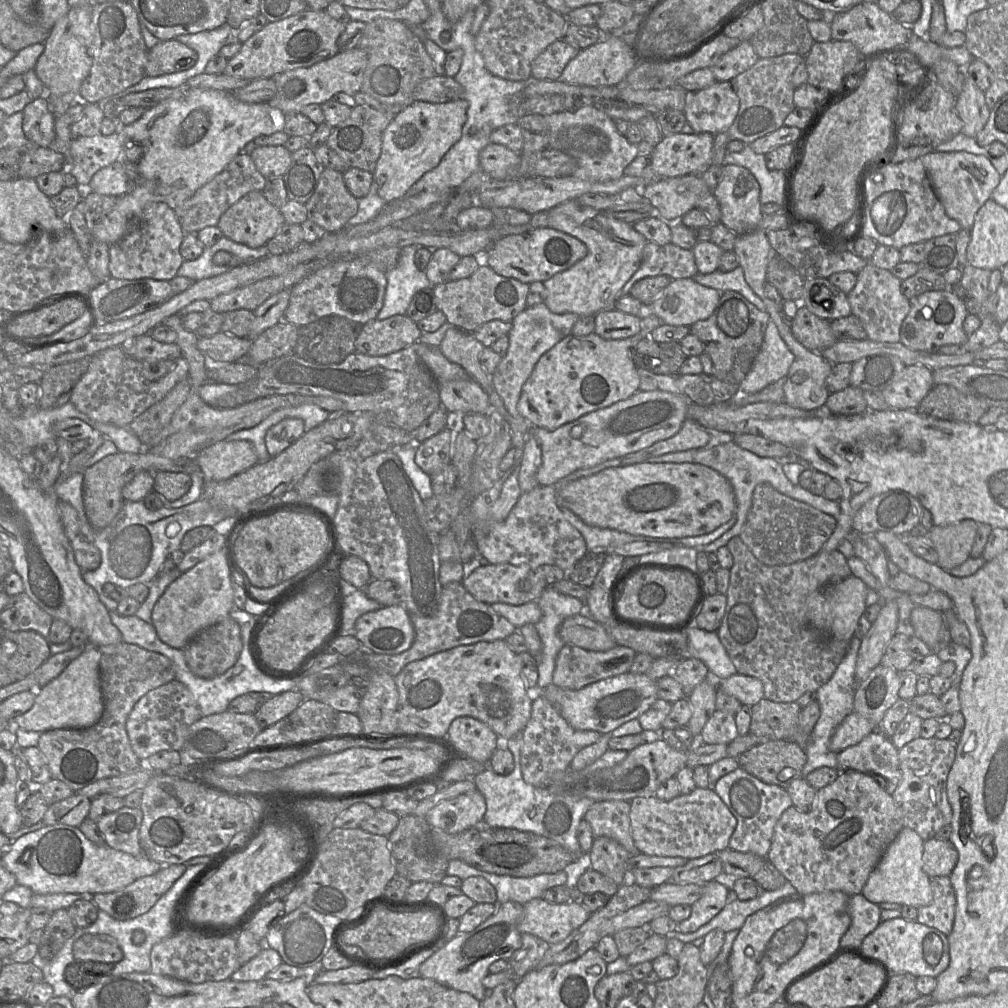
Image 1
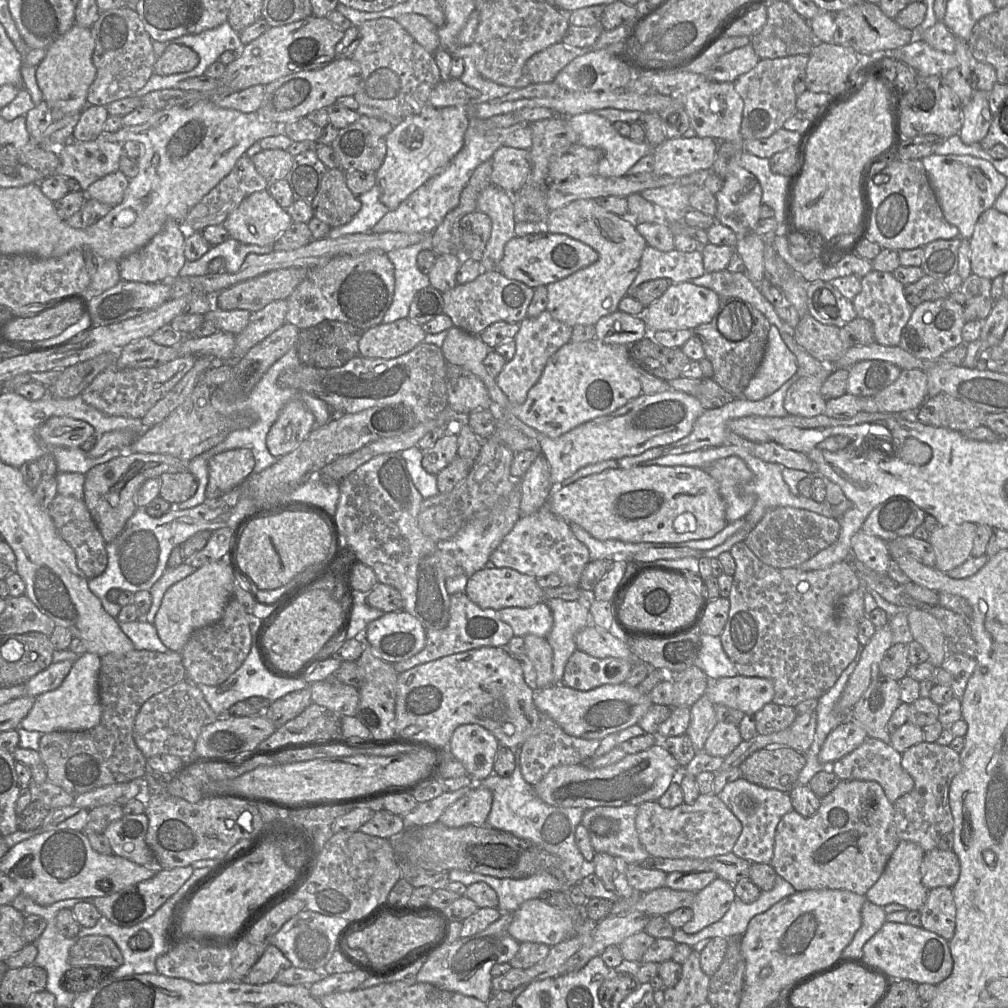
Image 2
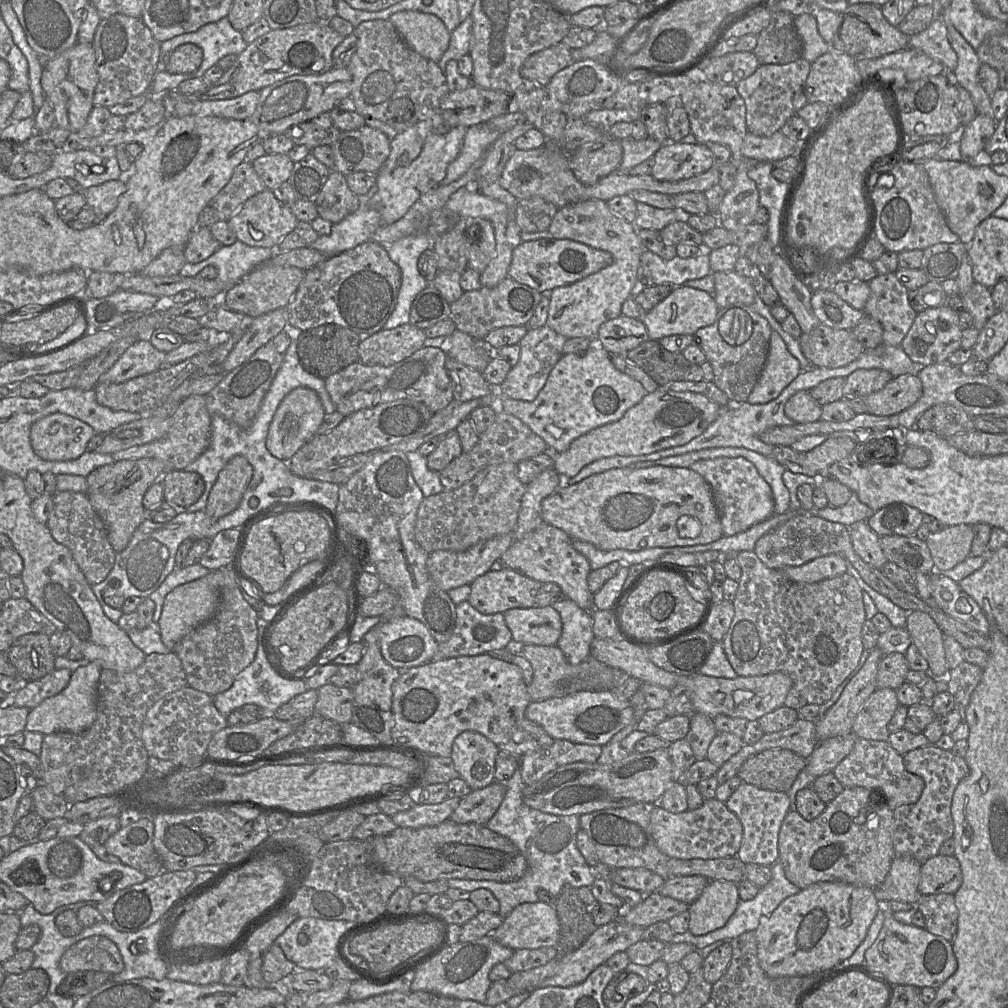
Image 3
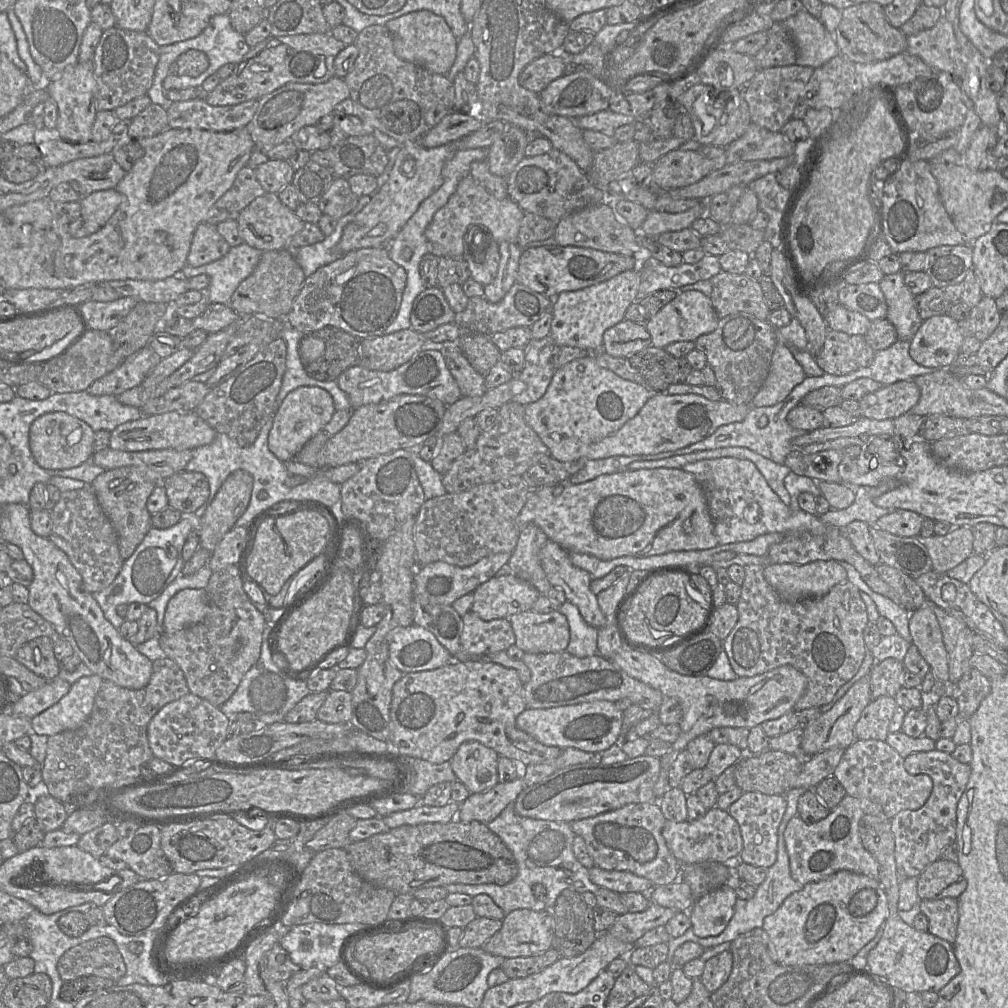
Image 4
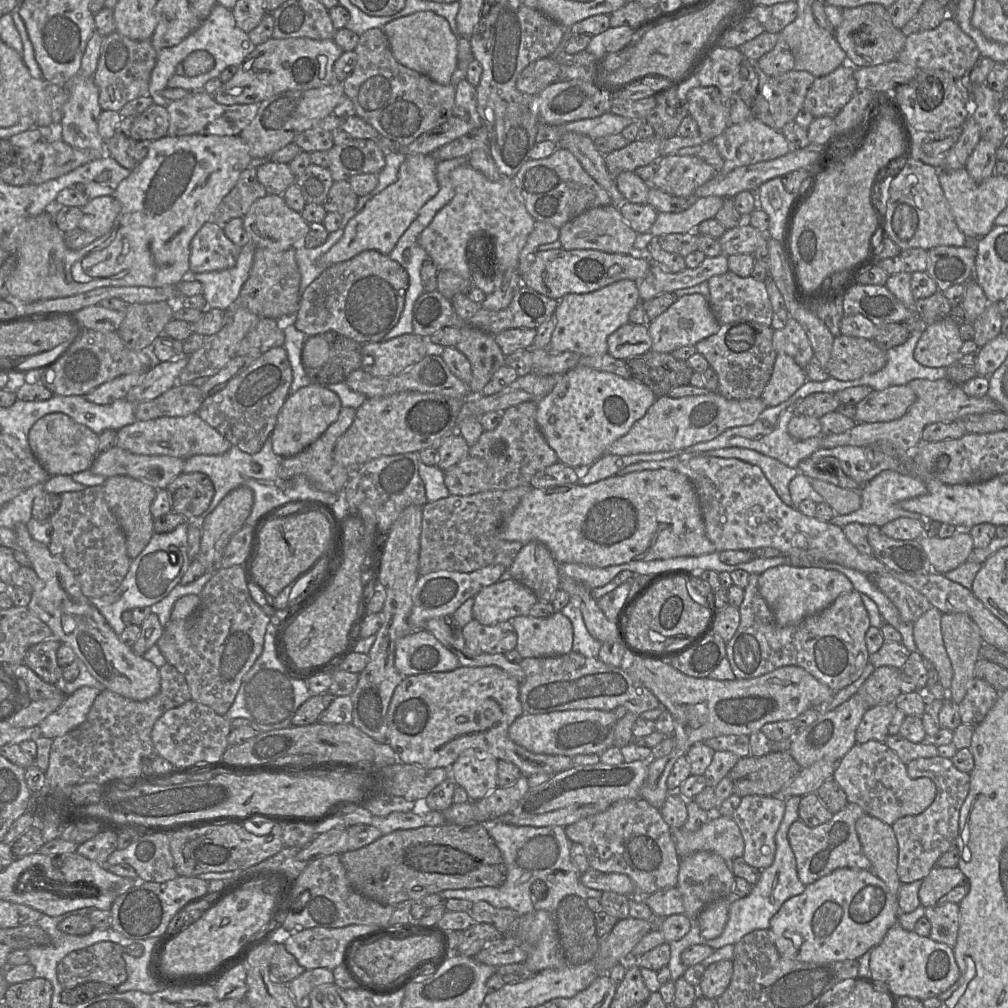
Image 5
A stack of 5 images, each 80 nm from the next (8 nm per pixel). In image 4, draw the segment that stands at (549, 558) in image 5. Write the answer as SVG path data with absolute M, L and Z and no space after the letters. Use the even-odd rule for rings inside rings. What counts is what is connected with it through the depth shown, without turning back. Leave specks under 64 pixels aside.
M535 524L523 526L505 569L506 573L532 584L540 595L546 595L552 587L540 563L540 551L548 540L548 536Z

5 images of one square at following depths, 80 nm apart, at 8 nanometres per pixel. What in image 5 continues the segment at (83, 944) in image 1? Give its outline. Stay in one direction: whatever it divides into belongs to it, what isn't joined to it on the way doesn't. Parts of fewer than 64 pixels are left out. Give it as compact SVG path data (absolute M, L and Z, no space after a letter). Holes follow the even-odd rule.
M101 941L72 951L59 962L57 978L62 990L86 982L117 987L127 979L122 947L111 941Z

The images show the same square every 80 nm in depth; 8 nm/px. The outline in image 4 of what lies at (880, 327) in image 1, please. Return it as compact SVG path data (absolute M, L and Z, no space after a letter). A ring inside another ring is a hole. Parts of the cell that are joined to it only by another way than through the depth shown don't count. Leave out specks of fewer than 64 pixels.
M904 273L884 275L878 283L887 304L885 318L895 327L899 341L911 340L923 321L915 307L914 295L904 283Z

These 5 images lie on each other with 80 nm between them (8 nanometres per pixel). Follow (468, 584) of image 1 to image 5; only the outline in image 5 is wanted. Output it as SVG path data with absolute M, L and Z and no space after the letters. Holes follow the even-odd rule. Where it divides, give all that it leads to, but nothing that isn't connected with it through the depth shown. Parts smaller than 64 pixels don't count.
M515 579L499 580L475 596L473 619L482 625L496 625L528 615L537 601L535 593Z

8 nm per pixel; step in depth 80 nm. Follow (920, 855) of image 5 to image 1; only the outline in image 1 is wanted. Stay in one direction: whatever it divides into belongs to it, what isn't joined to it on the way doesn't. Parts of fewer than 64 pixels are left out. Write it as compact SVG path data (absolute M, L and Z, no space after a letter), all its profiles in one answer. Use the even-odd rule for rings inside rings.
M920 736L898 750L901 781L892 797L900 811L902 825L914 830L924 841L935 837L937 831L951 823L947 778L955 761L956 746L948 738Z

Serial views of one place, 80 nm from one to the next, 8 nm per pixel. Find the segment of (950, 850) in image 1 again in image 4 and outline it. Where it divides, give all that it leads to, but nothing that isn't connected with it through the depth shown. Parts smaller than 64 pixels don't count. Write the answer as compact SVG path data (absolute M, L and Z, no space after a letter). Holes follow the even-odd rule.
M939 858L918 876L917 893L921 900L958 899L966 887L967 881L959 864Z

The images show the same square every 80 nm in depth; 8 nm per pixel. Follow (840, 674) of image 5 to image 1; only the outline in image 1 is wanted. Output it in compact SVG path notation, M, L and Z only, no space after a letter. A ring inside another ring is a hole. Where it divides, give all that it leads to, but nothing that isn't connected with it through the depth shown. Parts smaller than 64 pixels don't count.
M739 536L733 537L727 543L727 548L733 557L733 566L730 571L730 581L726 596L726 608L725 613L721 622L719 629L717 630L717 635L724 646L730 660L734 664L737 673L746 676L752 676L759 679L763 684L764 698L771 700L773 702L796 702L799 697L801 697L806 692L815 693L821 686L826 684L834 672L836 671L839 664L842 662L847 654L849 648L849 641L836 639L824 632L815 629L807 619L806 615L806 599L810 593L818 590L829 584L835 584L845 578L852 575L850 567L847 564L847 559L838 550L824 551L821 550L816 555L807 558L805 560L795 562L789 565L779 565L779 566L767 566L761 563L749 550L746 544L740 539Z

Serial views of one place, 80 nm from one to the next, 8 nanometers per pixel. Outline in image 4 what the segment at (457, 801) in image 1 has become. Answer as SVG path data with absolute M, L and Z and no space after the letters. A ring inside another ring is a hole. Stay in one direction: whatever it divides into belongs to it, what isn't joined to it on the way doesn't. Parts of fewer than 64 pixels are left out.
M523 778L510 782L498 782L493 788L470 794L460 804L456 819L461 822L479 821L487 824L493 821L508 804L516 801L518 795L525 789Z

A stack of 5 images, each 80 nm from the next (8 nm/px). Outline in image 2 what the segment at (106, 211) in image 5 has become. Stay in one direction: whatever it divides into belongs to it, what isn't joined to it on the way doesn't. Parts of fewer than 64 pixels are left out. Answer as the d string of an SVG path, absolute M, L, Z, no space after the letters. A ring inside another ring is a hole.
M118 169L93 182L84 192L87 198L98 200L113 207L122 201L129 180Z

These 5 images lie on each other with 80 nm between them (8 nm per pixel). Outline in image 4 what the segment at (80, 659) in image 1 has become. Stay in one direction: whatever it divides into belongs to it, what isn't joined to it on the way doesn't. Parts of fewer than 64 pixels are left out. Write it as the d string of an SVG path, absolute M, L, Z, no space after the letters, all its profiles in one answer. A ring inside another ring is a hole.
M96 674L78 679L56 704L31 719L32 731L53 736L82 727L92 712L102 681Z

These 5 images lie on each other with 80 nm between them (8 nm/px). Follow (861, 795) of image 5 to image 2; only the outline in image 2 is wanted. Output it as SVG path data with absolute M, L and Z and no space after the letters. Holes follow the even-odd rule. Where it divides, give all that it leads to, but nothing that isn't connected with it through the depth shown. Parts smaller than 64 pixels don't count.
M867 737L856 749L836 760L829 765L830 768L841 781L864 780L876 781L883 788L890 802L894 802L913 789L914 781L912 777L903 769L901 765L901 754L895 750L890 743L885 743L879 739Z

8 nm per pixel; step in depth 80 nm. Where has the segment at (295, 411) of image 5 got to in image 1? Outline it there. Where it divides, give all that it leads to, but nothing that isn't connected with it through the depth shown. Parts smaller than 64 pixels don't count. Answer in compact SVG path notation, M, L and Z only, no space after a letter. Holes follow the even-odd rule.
M286 418L272 426L265 435L265 445L270 457L279 455L304 433L304 422L299 418Z

